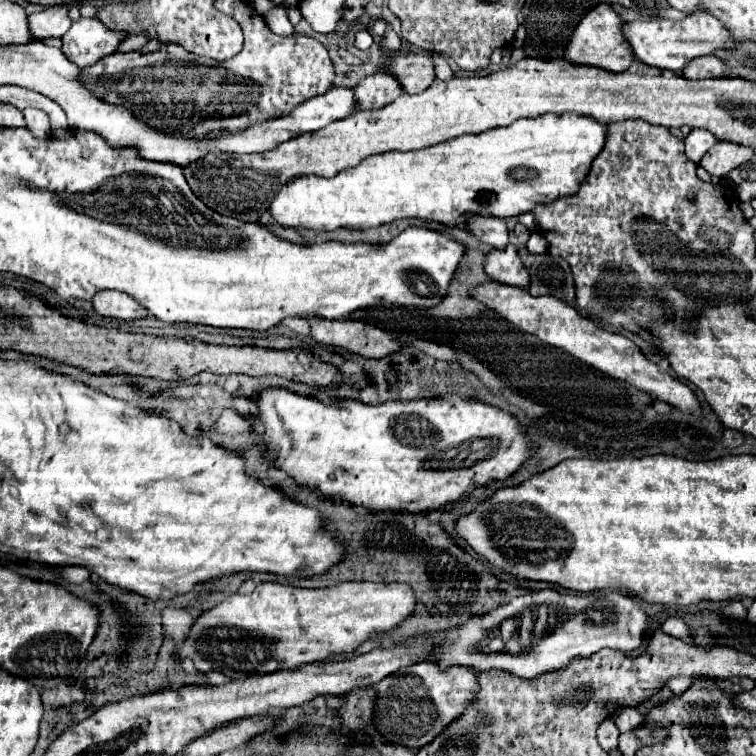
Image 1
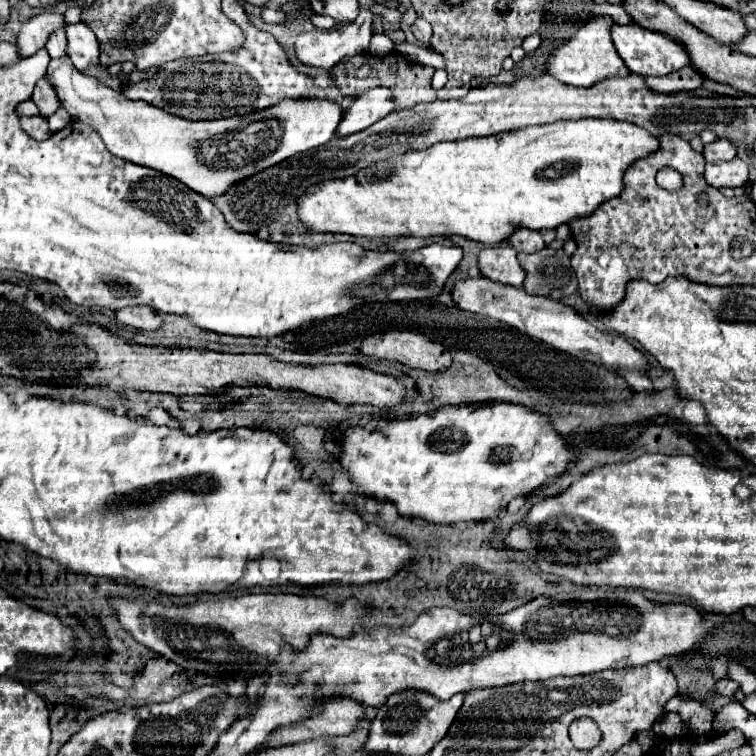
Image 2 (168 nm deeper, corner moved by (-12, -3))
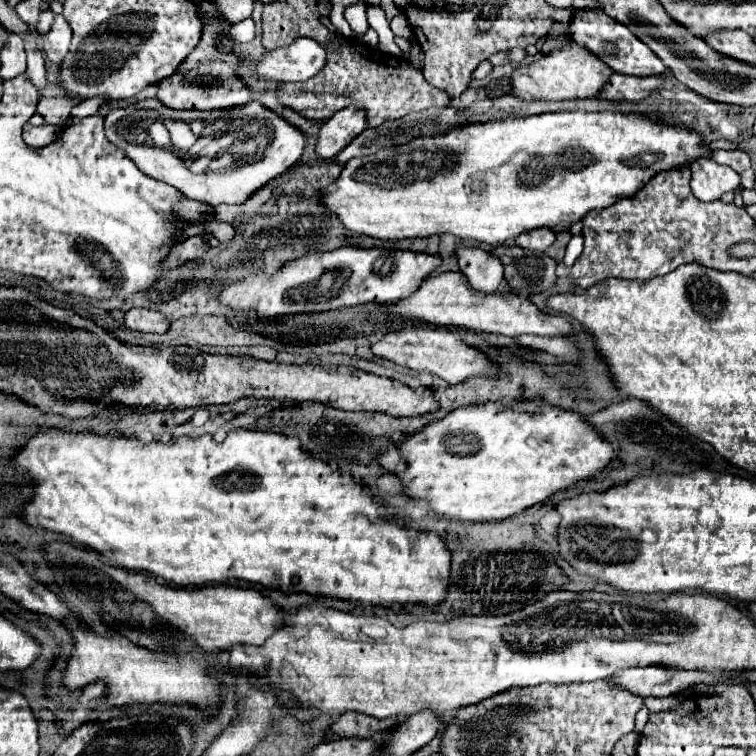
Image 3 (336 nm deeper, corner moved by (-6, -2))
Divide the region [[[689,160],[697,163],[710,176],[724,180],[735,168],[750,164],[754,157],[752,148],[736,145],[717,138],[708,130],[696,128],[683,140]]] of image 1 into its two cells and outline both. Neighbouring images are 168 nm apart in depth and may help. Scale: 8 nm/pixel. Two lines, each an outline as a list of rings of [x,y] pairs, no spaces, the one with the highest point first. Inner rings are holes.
[[[696,128],[689,133],[683,140],[685,144],[685,153],[689,160],[697,163],[712,146],[717,144],[717,138],[708,132],[708,130]]]
[[[720,140],[702,156],[697,165],[704,168],[710,176],[724,180],[735,168],[750,164],[753,157],[752,148]]]

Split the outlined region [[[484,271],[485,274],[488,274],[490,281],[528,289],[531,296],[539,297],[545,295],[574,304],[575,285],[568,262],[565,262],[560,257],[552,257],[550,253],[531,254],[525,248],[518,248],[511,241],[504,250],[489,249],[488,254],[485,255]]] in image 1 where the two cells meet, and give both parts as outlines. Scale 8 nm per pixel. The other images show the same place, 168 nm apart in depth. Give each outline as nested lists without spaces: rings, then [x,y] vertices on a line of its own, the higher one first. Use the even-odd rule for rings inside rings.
[[[512,241],[504,250],[489,249],[488,254],[485,255],[484,271],[490,281],[518,288],[529,288],[529,274],[522,265],[518,247]]]
[[[518,248],[522,265],[529,274],[528,292],[531,296],[549,296],[574,304],[575,285],[568,262],[550,253],[531,254]]]

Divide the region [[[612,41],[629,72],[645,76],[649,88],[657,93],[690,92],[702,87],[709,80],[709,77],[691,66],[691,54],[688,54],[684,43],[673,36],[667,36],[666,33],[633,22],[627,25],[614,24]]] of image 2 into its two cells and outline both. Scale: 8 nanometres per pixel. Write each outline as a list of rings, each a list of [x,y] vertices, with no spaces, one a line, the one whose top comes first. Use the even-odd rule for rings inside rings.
[[[628,23],[627,25],[614,24],[612,28],[612,41],[616,47],[616,52],[621,60],[628,66],[631,74],[641,76],[667,76],[687,65],[691,65],[691,54],[682,41],[676,40],[673,36],[667,36],[666,33],[654,31],[642,27],[637,23]]]
[[[687,65],[667,76],[645,76],[650,89],[657,93],[690,92],[702,87],[709,77],[699,73],[694,66]]]

